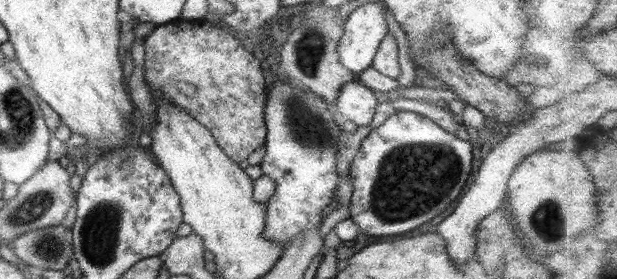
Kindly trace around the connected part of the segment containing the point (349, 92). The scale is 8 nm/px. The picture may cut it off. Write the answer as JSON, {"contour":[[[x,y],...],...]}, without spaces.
{"contour":[[[359,82],[345,83],[337,95],[336,109],[356,125],[369,125],[376,113],[376,95]]]}

